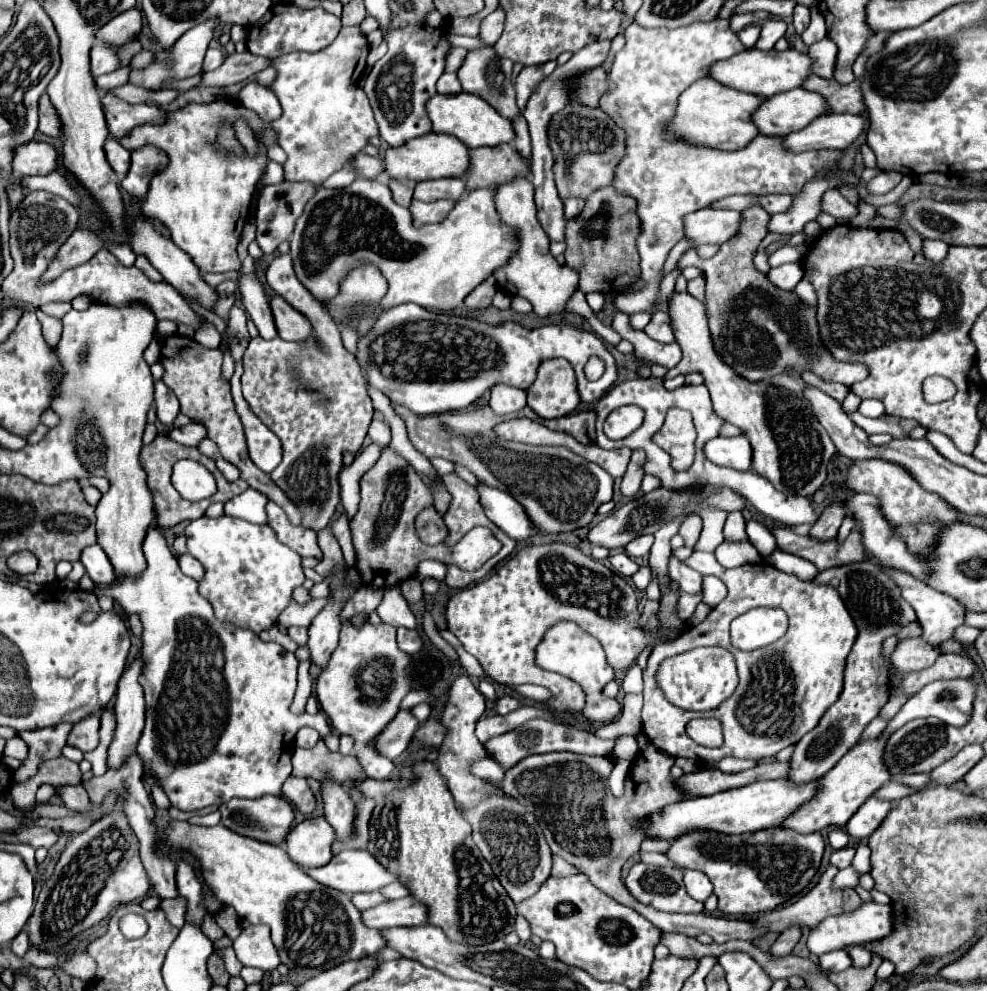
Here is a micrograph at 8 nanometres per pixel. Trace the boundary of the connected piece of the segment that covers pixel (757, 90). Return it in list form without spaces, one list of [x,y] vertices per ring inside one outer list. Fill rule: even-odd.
[[[750,48],[750,50],[744,50],[724,62],[718,62],[716,66],[712,66],[710,78],[718,80],[722,84],[728,84],[730,88],[738,88],[744,92],[752,92],[752,94],[770,98],[774,94],[800,88],[802,82],[810,76],[810,68],[812,68],[812,58],[794,48],[788,48],[784,52],[778,52],[778,50],[762,52],[758,48]]]

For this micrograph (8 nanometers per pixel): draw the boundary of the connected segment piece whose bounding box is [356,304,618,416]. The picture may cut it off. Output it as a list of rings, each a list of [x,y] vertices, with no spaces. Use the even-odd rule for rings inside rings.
[[[418,304],[388,308],[376,322],[376,328],[360,338],[356,358],[370,386],[420,416],[464,410],[496,384],[528,390],[532,380],[536,380],[538,366],[550,358],[566,358],[572,364],[578,378],[580,402],[584,404],[598,402],[618,380],[614,356],[592,332],[554,324],[534,330],[516,322],[486,324],[472,318],[430,312]],[[590,356],[600,356],[606,362],[604,376],[594,382],[584,376],[584,364]]]

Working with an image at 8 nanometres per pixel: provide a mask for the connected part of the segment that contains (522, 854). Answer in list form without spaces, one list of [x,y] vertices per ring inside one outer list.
[[[466,674],[458,676],[452,682],[450,700],[448,700],[444,716],[442,716],[444,726],[448,728],[448,736],[444,738],[444,744],[440,746],[442,756],[438,760],[438,768],[448,782],[448,788],[456,800],[458,808],[468,818],[468,822],[472,826],[474,842],[480,848],[484,860],[488,860],[488,864],[492,866],[500,884],[506,888],[506,892],[518,904],[520,900],[534,896],[538,892],[540,884],[550,876],[552,852],[548,852],[548,844],[542,834],[540,822],[524,804],[520,804],[516,798],[506,796],[500,788],[488,784],[486,780],[482,780],[470,772],[470,766],[476,760],[486,758],[484,744],[480,744],[474,736],[476,722],[484,714],[484,708],[486,708],[484,696],[476,690],[472,678]]]

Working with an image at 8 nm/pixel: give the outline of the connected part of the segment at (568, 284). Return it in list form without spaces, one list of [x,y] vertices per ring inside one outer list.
[[[514,180],[512,184],[502,184],[496,194],[496,208],[502,220],[506,224],[512,224],[520,232],[520,252],[508,262],[508,266],[494,272],[498,286],[512,296],[524,296],[526,300],[530,300],[534,312],[542,318],[554,312],[564,312],[566,302],[578,290],[578,272],[566,264],[558,264],[556,258],[550,254],[550,240],[538,222],[534,186],[530,184],[530,180]]]

